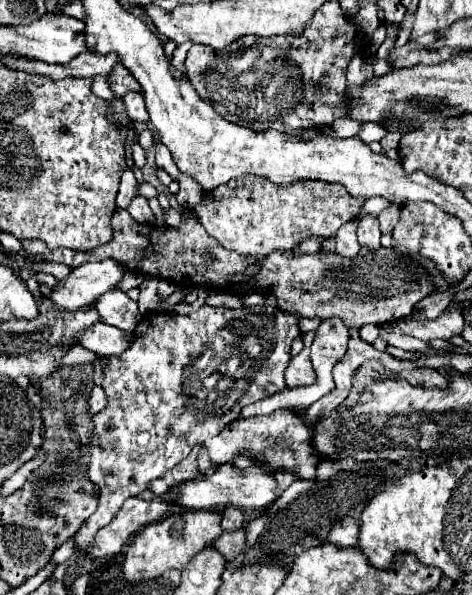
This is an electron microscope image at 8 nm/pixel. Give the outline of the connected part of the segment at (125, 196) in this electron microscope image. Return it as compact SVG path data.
M128 168L128 170L122 174L122 178L120 178L120 190L118 190L116 204L118 204L120 208L128 208L130 202L132 202L136 196L140 196L140 194L138 194L138 186L140 186L140 182L136 180L132 168Z

